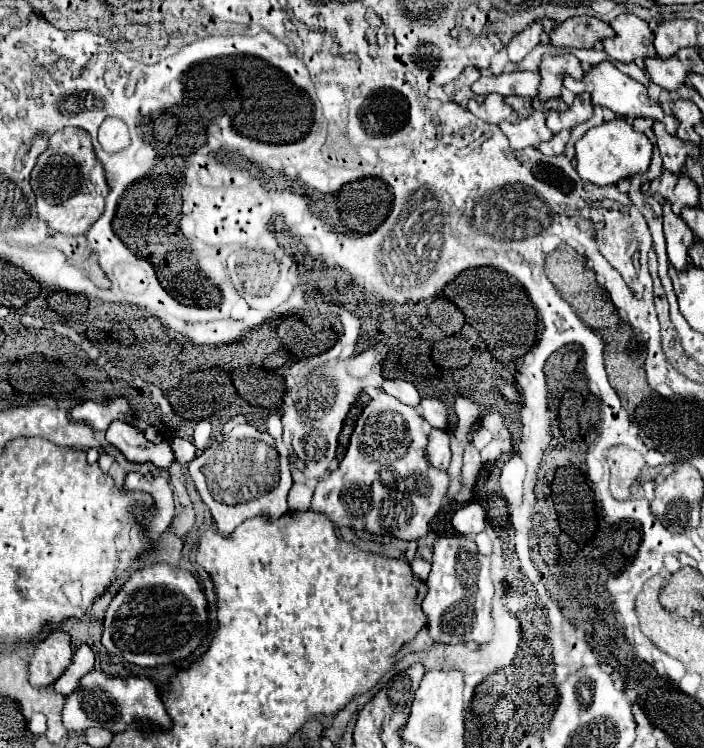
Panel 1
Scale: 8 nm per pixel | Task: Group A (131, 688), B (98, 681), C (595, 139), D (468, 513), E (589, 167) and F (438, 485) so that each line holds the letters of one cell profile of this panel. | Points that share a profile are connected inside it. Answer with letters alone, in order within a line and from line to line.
A B
C E
D
F

